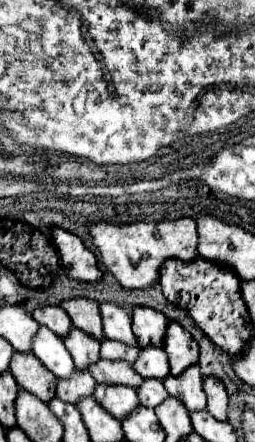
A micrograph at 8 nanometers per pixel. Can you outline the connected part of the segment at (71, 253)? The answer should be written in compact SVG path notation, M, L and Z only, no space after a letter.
M52 228L52 234L52 242L60 254L60 262L70 278L80 282L98 282L98 278L102 278L96 256L84 246L84 242L76 234L70 234L62 228Z

